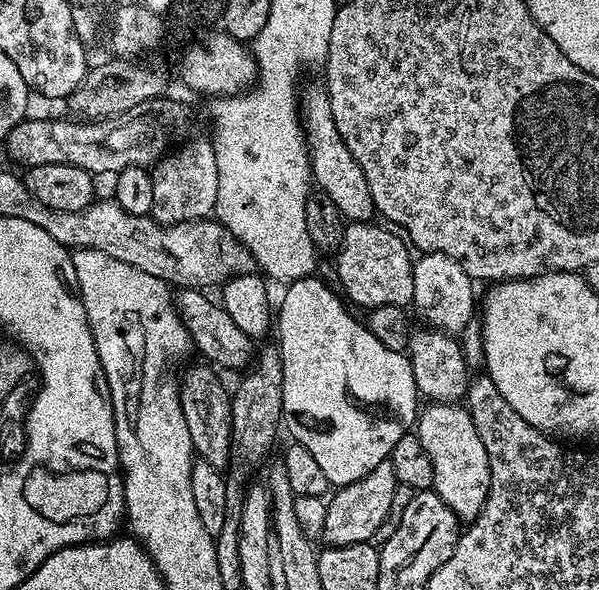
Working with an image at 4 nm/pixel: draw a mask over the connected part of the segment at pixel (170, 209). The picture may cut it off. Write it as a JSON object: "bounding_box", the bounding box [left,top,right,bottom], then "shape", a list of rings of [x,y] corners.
{"bounding_box":[150,138,218,225],"shape":[[[208,138],[197,139],[193,147],[168,155],[162,156],[151,169],[154,198],[150,216],[160,225],[206,220],[216,210],[218,201],[218,161],[212,142]]]}

